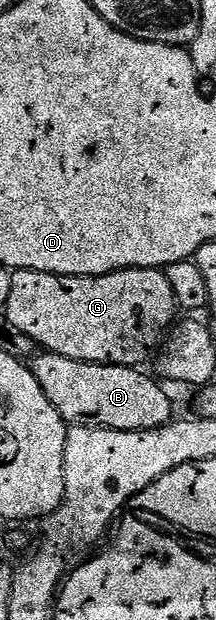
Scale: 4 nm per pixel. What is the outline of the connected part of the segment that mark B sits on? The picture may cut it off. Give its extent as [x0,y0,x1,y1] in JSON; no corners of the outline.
[29,352,172,430]

